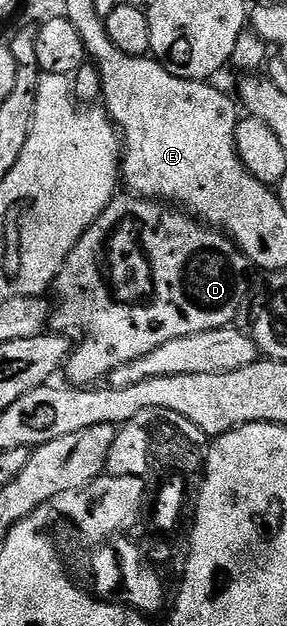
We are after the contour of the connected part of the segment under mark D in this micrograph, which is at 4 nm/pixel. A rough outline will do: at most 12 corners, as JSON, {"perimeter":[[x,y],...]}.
{"perimeter":[[114,197],[51,287],[74,387],[234,325],[251,263]]}

